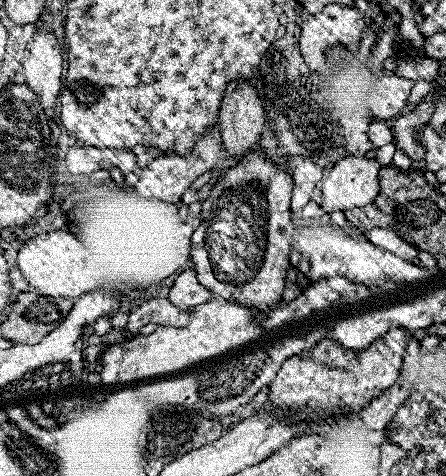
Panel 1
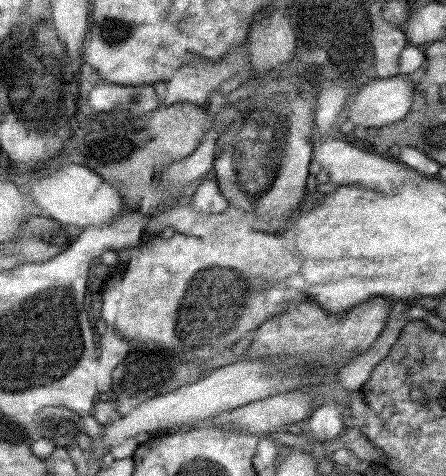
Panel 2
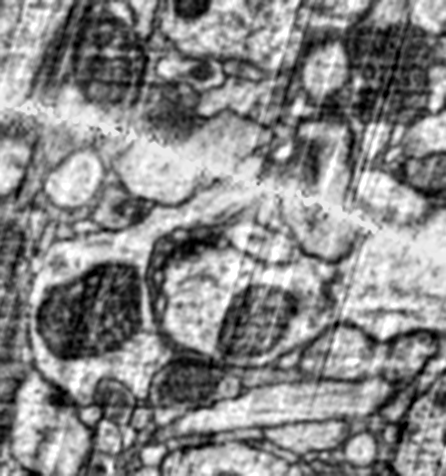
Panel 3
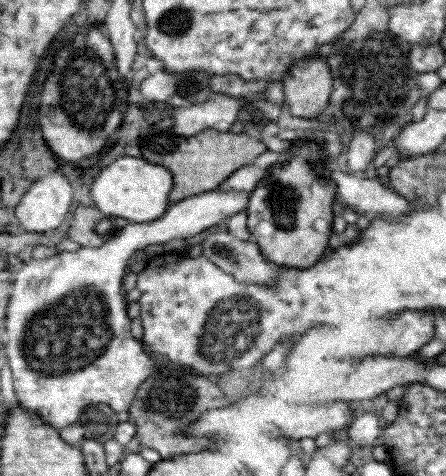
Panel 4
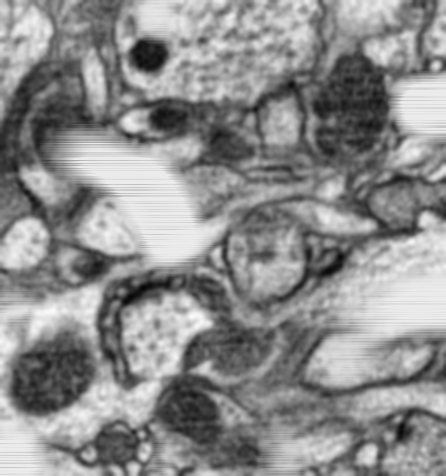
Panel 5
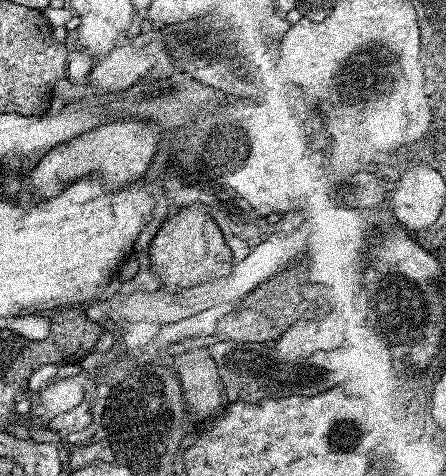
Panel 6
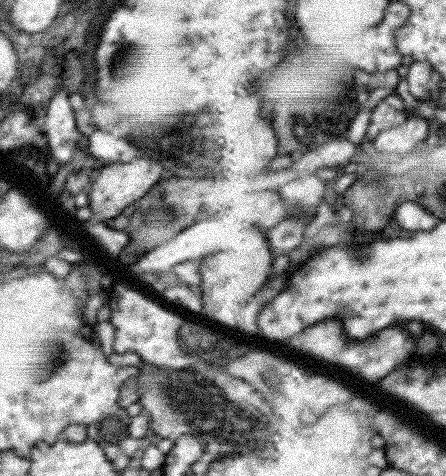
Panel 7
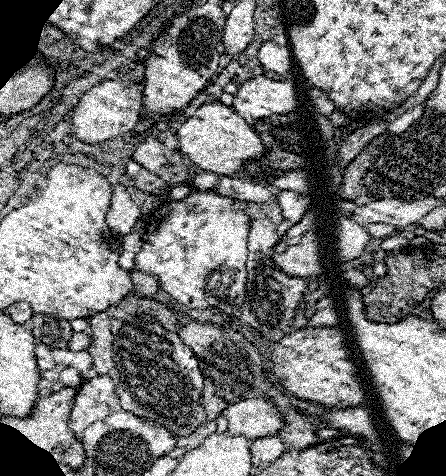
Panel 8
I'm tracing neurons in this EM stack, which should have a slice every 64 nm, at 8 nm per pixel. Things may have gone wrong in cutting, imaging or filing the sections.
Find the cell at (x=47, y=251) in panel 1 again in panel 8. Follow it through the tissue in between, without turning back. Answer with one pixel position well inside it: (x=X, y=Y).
(x=216, y=139)

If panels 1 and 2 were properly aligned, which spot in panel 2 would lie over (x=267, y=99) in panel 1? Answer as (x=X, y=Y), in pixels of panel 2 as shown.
(x=302, y=16)

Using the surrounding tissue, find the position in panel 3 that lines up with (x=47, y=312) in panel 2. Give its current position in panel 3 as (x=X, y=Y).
(x=108, y=281)

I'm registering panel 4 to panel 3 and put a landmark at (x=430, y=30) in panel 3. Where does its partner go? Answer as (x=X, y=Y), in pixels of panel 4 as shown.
(x=410, y=35)

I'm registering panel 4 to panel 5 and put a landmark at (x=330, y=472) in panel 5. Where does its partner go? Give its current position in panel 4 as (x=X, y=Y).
(x=328, y=442)

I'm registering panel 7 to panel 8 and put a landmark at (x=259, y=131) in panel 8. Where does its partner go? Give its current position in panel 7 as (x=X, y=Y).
(x=123, y=227)

